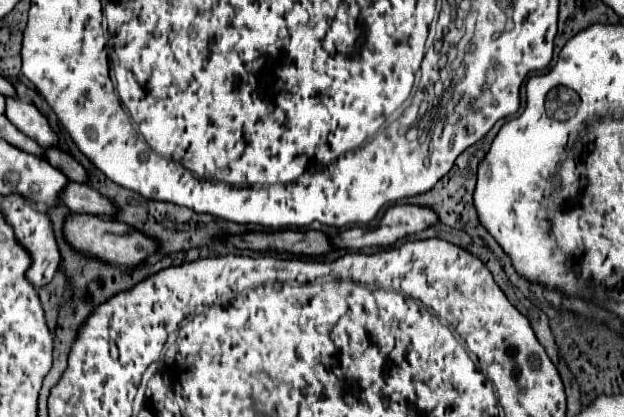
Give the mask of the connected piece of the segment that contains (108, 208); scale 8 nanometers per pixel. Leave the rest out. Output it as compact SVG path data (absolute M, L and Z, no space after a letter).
M68 183L62 191L62 203L74 213L96 213L102 217L118 215L118 207L88 185Z

